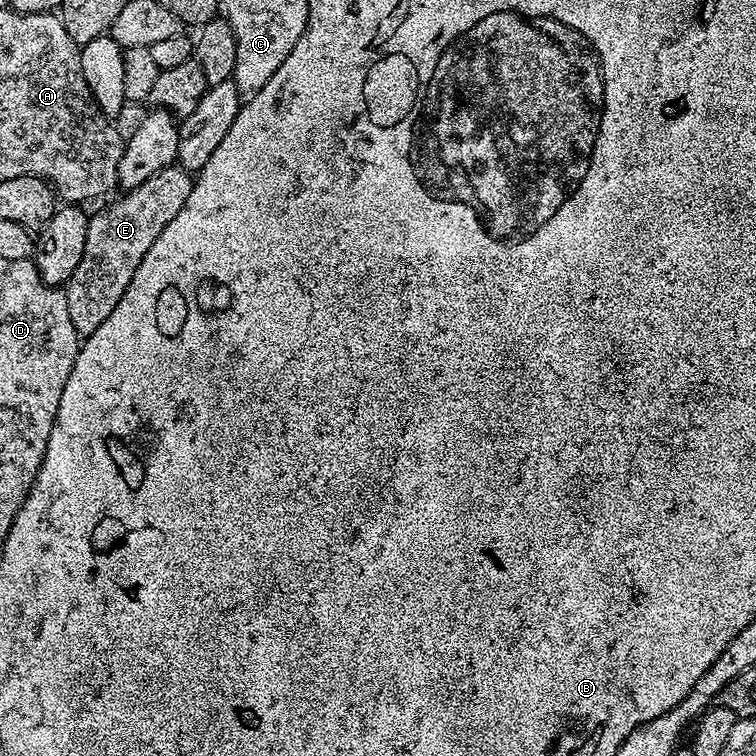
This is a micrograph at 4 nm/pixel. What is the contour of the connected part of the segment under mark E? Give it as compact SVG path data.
M163 168L154 178L146 178L142 186L125 191L124 197L114 201L109 208L91 213L82 262L78 262L78 270L74 270L66 285L70 322L74 322L74 330L82 338L94 334L94 330L110 318L114 306L122 302L122 294L126 294L126 286L130 286L130 278L134 278L142 258L146 258L146 250L154 246L158 234L162 234L162 230L174 222L178 210L186 206L193 183L193 173L185 168Z

